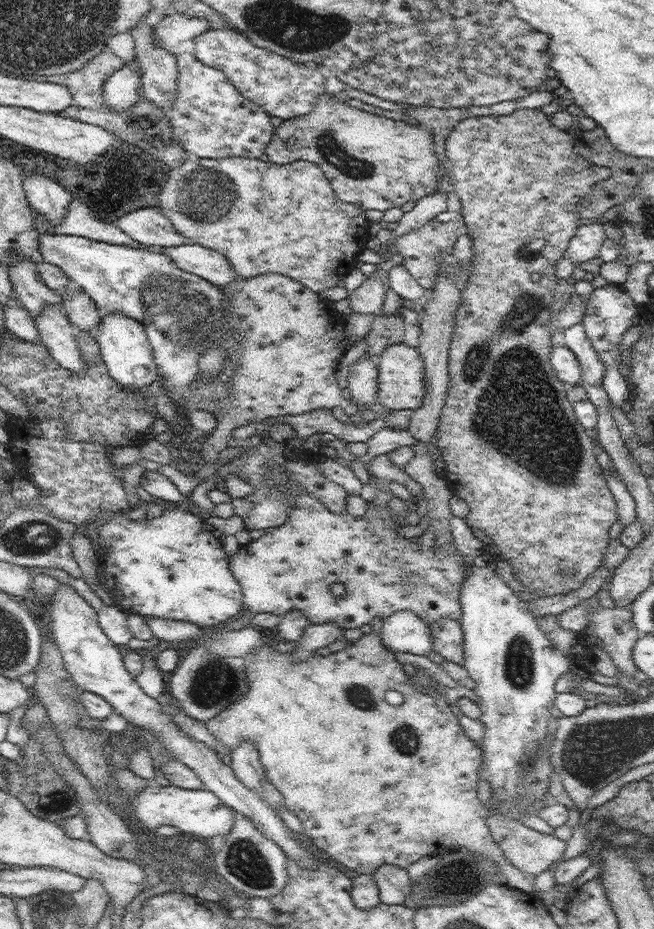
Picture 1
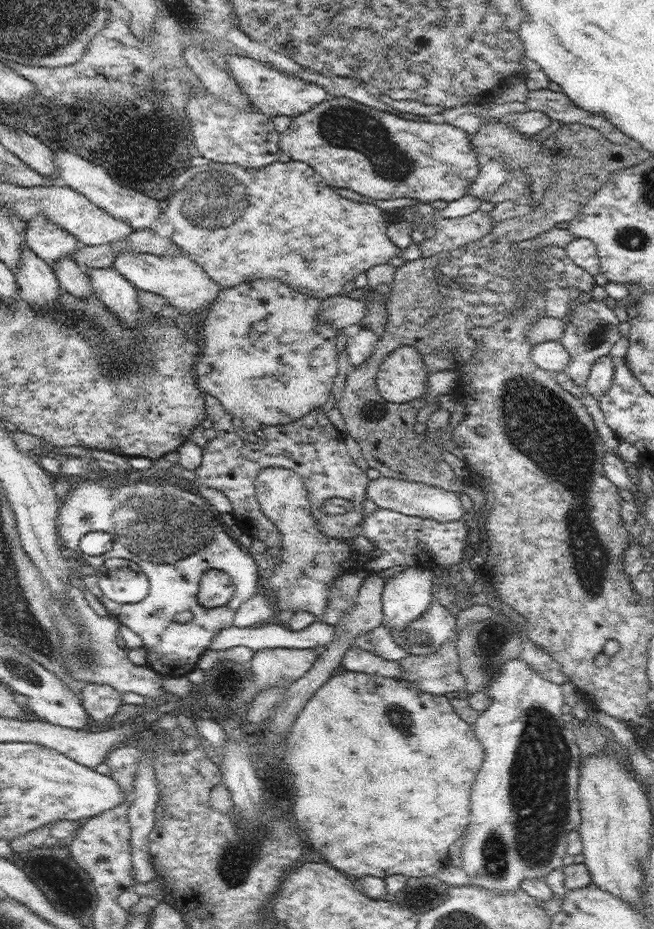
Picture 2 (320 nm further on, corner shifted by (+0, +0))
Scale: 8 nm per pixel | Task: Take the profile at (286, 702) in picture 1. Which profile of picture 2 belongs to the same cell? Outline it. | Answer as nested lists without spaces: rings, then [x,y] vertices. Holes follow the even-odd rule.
[[[340,669],[335,672],[328,682],[325,682],[300,712],[290,736],[288,736],[288,756],[284,751],[283,767],[294,772],[296,780],[296,800],[294,800],[294,816],[300,826],[308,834],[308,841],[322,853],[328,860],[328,864],[337,868],[346,875],[352,874],[356,878],[366,875],[374,875],[385,879],[392,874],[412,876],[432,876],[440,868],[444,867],[448,848],[464,834],[470,818],[470,786],[476,778],[484,762],[484,747],[475,735],[475,726],[467,724],[465,720],[456,714],[454,707],[444,695],[430,694],[417,688],[408,680],[392,677],[382,677],[364,672],[348,671]]]

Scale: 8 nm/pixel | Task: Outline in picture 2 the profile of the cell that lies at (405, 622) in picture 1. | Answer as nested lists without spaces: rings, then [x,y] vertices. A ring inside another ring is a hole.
[[[414,565],[383,581],[382,624],[390,632],[409,626],[435,601],[434,576],[432,567]]]

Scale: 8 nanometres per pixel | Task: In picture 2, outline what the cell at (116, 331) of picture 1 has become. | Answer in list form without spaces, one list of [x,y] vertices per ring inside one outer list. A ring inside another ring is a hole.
[[[90,268],[88,276],[93,286],[92,292],[107,309],[116,313],[126,326],[136,326],[140,309],[134,285],[114,268]]]

